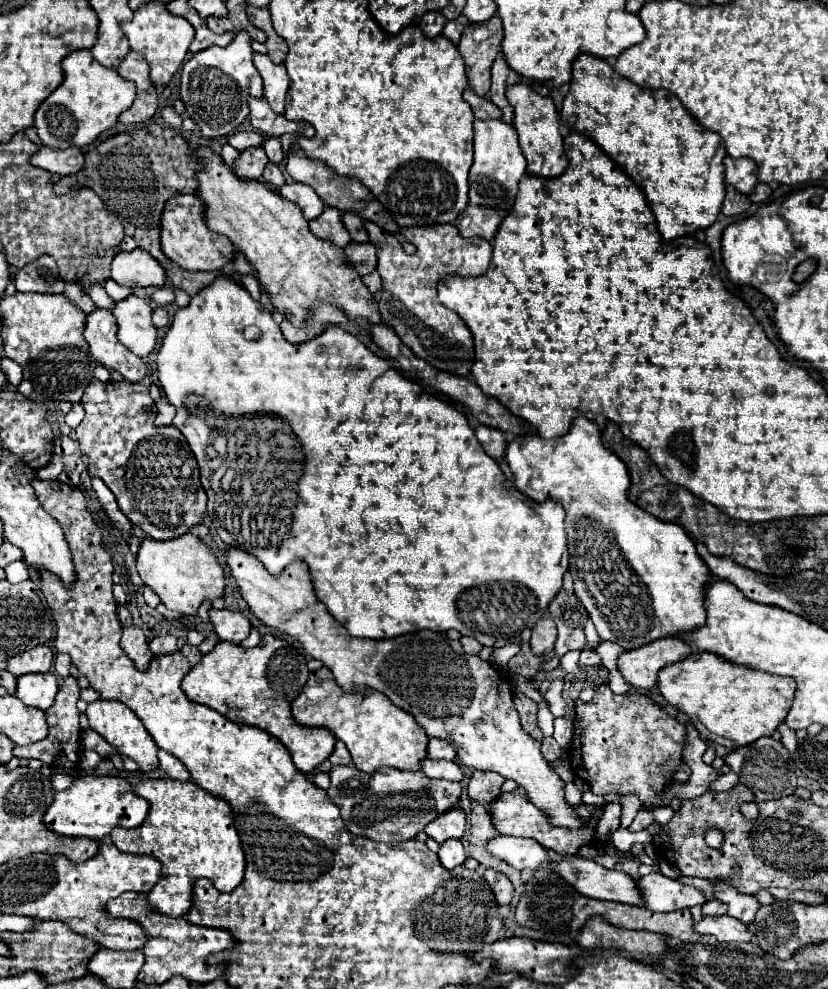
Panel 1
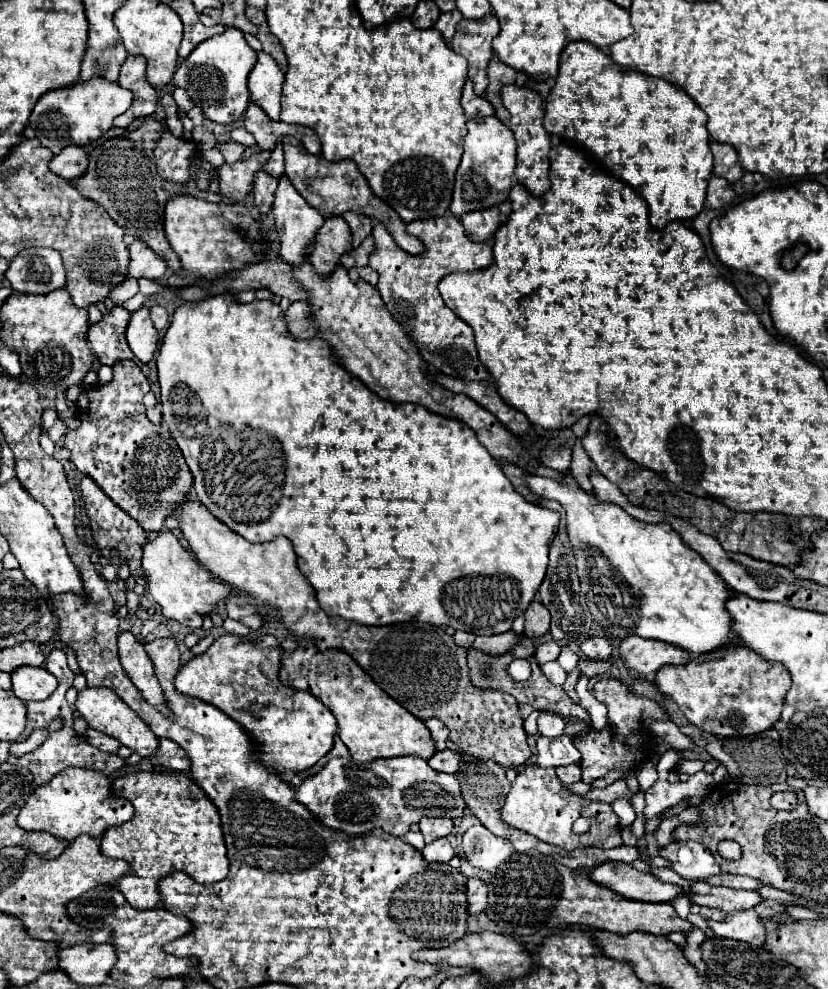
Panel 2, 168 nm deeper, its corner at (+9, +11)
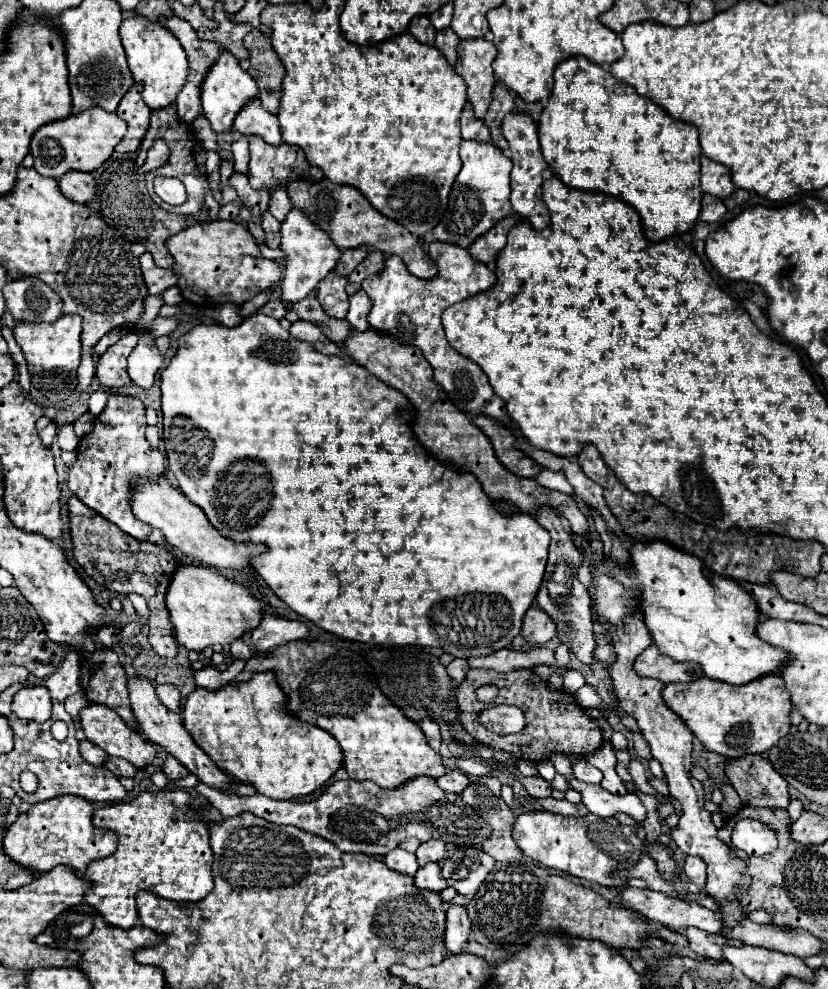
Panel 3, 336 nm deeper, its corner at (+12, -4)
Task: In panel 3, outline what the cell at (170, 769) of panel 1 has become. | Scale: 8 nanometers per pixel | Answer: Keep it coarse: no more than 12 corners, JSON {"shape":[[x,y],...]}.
{"shape":[[173,756],[163,764],[165,776],[173,782],[189,774]]}

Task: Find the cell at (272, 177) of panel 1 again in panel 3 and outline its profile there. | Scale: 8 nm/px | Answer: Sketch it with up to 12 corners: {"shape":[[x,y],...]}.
{"shape":[[267,210],[261,228],[269,248],[279,248],[279,220]]}

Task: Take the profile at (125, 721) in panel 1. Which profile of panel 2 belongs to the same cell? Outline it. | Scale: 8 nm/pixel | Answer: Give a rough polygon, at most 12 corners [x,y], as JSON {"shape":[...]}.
{"shape":[[86,687],[84,721],[140,757],[156,751],[150,727],[106,687]]}

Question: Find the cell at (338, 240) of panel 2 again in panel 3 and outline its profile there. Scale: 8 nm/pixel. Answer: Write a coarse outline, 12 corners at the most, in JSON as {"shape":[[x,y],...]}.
{"shape":[[329,272],[317,286],[317,300],[333,318],[345,318],[347,276]]}

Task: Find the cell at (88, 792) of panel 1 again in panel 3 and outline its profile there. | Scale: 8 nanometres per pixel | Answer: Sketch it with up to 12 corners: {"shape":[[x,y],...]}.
{"shape":[[39,802],[11,824],[3,848],[37,872],[77,872],[117,850],[93,824],[93,802]]}

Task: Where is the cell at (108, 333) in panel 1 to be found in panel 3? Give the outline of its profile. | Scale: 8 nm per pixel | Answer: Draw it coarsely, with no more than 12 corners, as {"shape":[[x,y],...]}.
{"shape":[[127,332],[99,356],[95,376],[113,390],[131,382],[127,356],[137,334]]}

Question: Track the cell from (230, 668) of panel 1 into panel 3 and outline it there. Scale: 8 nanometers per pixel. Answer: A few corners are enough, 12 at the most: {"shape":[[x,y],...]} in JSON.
{"shape":[[273,672],[195,688],[183,724],[233,780],[307,796],[343,762]]}

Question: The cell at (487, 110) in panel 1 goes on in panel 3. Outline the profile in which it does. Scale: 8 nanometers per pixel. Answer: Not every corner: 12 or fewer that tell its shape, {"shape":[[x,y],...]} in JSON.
{"shape":[[467,102],[461,112],[465,140],[489,142],[487,126],[475,118]]}

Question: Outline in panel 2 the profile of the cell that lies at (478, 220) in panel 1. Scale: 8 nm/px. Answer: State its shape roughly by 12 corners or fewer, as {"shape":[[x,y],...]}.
{"shape":[[510,201],[462,217],[466,237],[490,241],[504,225]]}

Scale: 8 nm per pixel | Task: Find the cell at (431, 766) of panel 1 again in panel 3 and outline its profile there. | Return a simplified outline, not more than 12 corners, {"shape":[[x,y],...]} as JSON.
{"shape":[[447,770],[437,786],[461,794],[469,778],[461,770]]}

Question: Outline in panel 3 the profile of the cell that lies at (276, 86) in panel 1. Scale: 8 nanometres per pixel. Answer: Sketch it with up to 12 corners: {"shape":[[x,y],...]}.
{"shape":[[259,98],[249,100],[233,130],[281,144],[277,116]]}

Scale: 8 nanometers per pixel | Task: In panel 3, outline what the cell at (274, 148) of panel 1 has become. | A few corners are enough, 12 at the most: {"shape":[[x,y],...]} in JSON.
{"shape":[[283,184],[271,190],[269,212],[283,220],[291,200]]}

